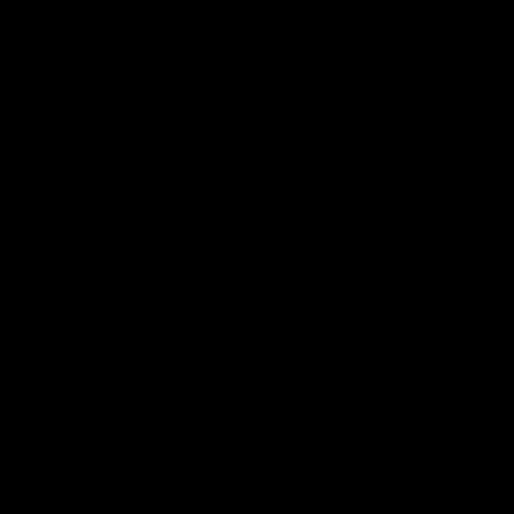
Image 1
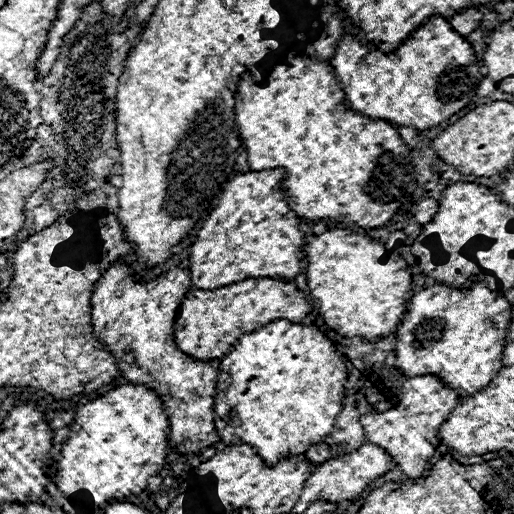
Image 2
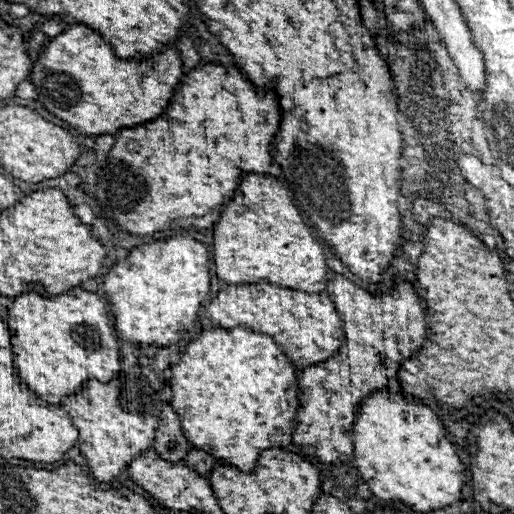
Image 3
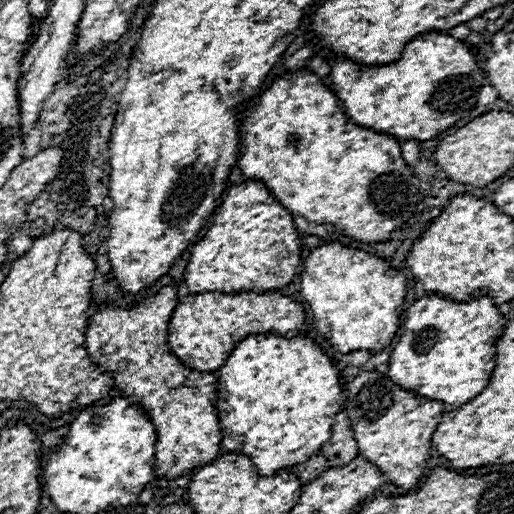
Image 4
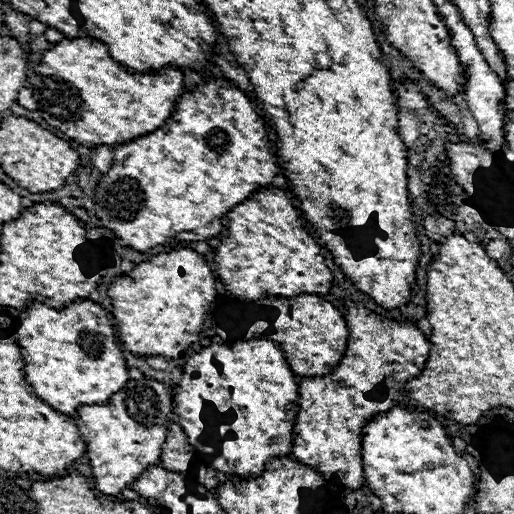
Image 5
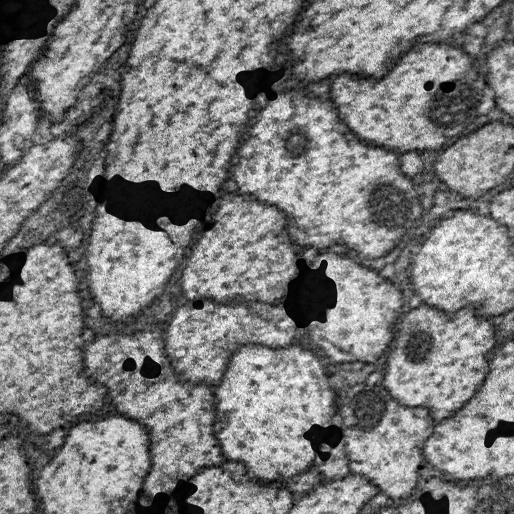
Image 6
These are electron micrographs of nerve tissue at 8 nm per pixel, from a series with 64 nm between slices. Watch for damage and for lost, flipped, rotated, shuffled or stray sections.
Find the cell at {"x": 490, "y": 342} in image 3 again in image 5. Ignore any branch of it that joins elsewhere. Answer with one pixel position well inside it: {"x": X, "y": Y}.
{"x": 482, "y": 356}

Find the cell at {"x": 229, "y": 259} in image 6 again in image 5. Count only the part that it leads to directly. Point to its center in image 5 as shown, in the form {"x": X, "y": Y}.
{"x": 264, "y": 251}

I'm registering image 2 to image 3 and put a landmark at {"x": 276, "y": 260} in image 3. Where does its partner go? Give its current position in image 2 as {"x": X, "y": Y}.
{"x": 237, "y": 260}

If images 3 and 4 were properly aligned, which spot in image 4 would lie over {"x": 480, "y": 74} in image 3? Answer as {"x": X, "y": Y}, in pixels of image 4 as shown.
{"x": 33, "y": 74}

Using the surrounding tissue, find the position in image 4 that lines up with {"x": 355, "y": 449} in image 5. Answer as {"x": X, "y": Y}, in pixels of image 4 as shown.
{"x": 158, "y": 449}

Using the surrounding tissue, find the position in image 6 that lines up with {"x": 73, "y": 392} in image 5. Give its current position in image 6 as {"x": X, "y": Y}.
{"x": 440, "y": 392}

